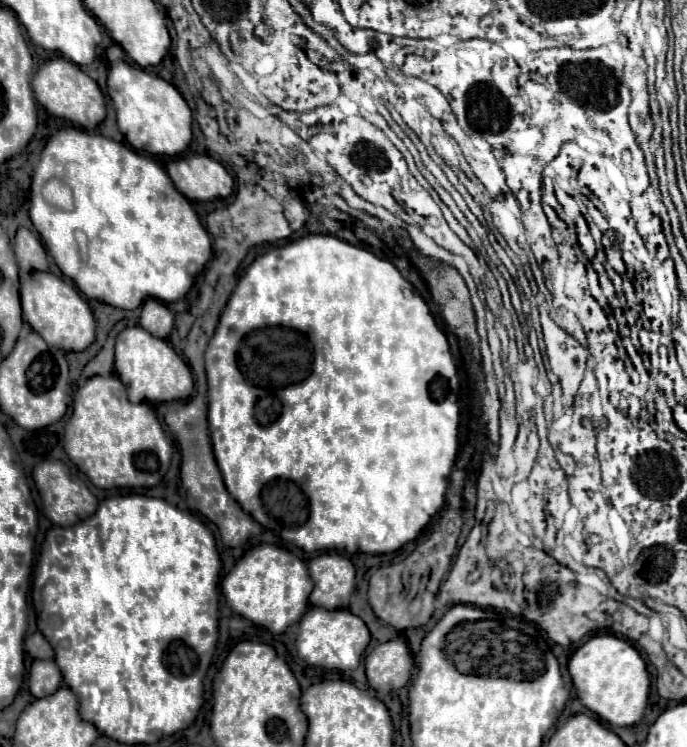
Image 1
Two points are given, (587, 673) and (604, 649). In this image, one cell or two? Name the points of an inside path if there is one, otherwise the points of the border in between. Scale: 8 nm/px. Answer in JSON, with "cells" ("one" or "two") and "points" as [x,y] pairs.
{"cells":"one","points":[[590,660]]}

